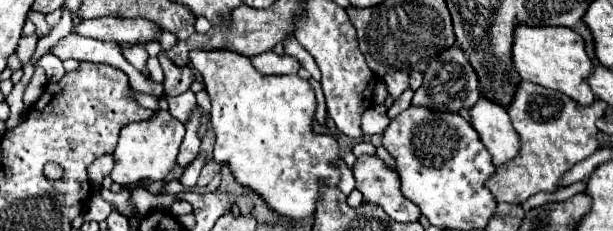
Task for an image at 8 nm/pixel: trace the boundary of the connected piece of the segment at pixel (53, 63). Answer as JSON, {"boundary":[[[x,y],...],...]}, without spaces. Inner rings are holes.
{"boundary":[[[44,54],[40,60],[38,60],[38,66],[42,66],[46,70],[46,76],[50,82],[60,82],[62,76],[66,74],[62,62],[54,56],[54,54]]]}

